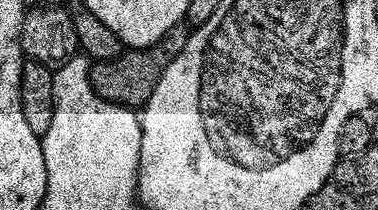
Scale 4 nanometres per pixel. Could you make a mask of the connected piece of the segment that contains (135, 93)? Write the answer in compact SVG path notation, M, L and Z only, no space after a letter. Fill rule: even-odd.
M179 24L150 46L127 49L110 62L94 62L90 68L92 88L99 98L118 106L145 107L152 92L156 92L156 84L160 84L160 76L164 76L164 68L168 68L168 64L172 64L172 60L176 60L176 56L184 52L184 44L188 44L190 36L191 31L185 25Z

